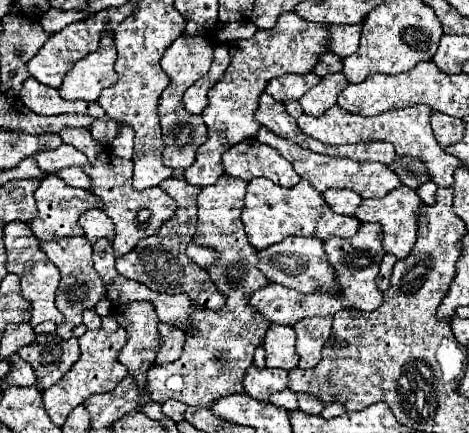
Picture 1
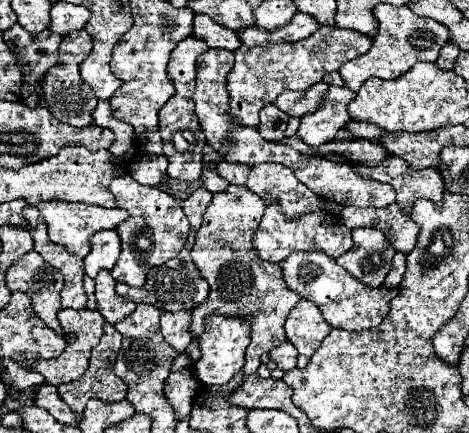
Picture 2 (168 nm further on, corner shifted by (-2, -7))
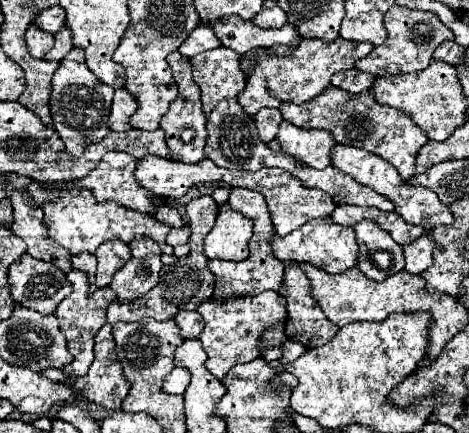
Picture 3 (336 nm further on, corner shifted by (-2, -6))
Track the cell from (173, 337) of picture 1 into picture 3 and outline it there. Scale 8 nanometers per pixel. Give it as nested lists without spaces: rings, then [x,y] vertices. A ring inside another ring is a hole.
[[[180,311],[174,321],[180,327],[180,335],[184,339],[198,339],[204,329],[204,319],[198,311]]]

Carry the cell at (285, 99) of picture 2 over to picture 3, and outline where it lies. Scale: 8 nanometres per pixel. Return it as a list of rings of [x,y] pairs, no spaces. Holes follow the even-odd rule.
[[[328,87],[322,95],[310,99],[308,103],[302,105],[282,103],[280,113],[286,121],[290,121],[300,129],[330,131],[334,141],[340,145],[360,147],[388,159],[398,169],[402,179],[410,179],[416,173],[414,167],[416,167],[418,149],[428,141],[428,137],[418,129],[418,125],[412,123],[410,115],[402,115],[400,111],[394,111],[392,107],[378,103],[368,91],[350,95],[338,87]]]

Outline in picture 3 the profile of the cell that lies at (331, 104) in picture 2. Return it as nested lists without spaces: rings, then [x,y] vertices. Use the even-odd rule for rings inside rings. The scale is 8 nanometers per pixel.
[[[288,121],[280,123],[276,139],[280,141],[280,149],[294,157],[298,167],[312,169],[326,169],[330,165],[330,151],[336,145],[328,131],[304,131]]]

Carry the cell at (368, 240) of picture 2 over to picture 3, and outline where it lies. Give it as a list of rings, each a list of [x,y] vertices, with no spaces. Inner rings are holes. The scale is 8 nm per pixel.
[[[360,221],[356,227],[356,241],[360,247],[358,269],[372,281],[384,281],[388,275],[404,269],[402,247],[382,231],[374,221]]]

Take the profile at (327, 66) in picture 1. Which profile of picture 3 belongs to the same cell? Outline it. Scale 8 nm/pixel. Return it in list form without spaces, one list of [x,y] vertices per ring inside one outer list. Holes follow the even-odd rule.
[[[350,69],[350,71],[336,73],[334,79],[332,79],[332,85],[338,87],[338,89],[344,89],[348,93],[362,93],[362,91],[372,87],[374,79],[376,79],[376,75],[362,73],[358,69]]]

